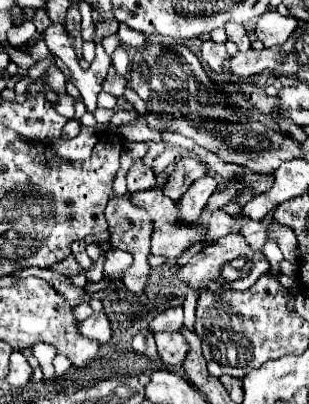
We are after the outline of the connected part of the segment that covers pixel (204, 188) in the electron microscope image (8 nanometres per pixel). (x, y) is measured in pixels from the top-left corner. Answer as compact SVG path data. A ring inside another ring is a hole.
M204 175L196 183L192 183L192 187L182 195L182 199L176 201L178 219L182 219L184 223L194 223L200 217L206 201L208 201L208 197L216 189L218 189L218 183L210 175Z

